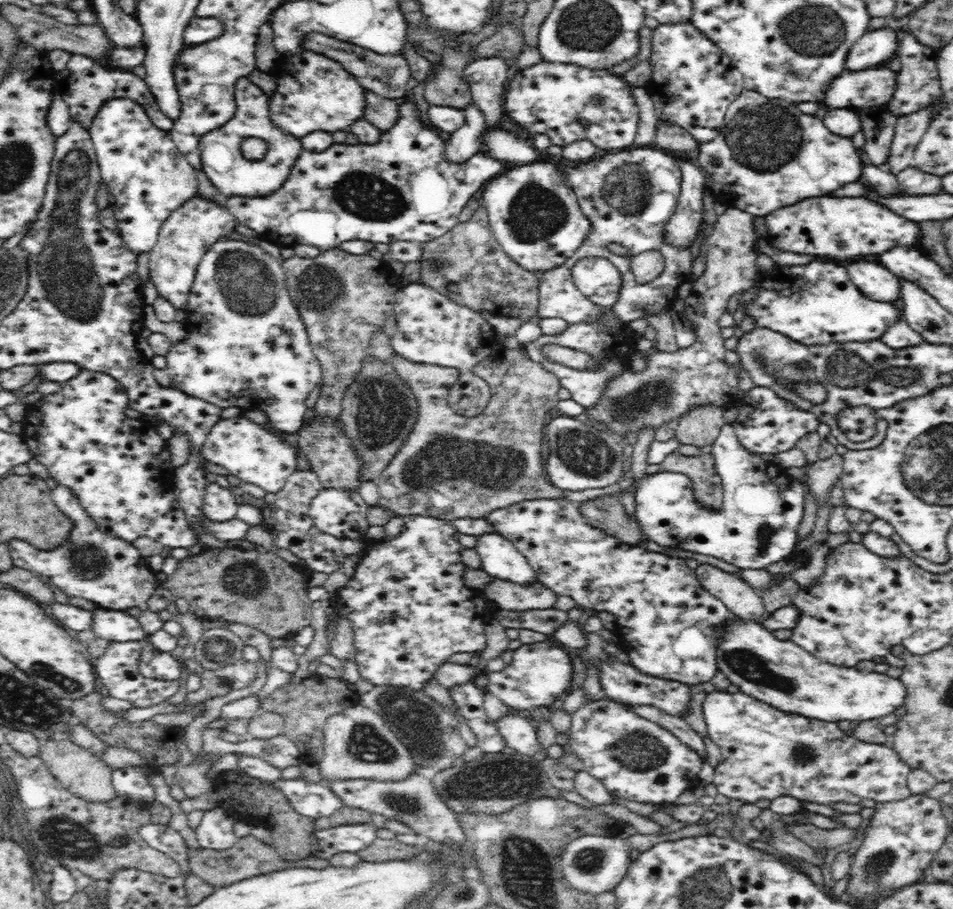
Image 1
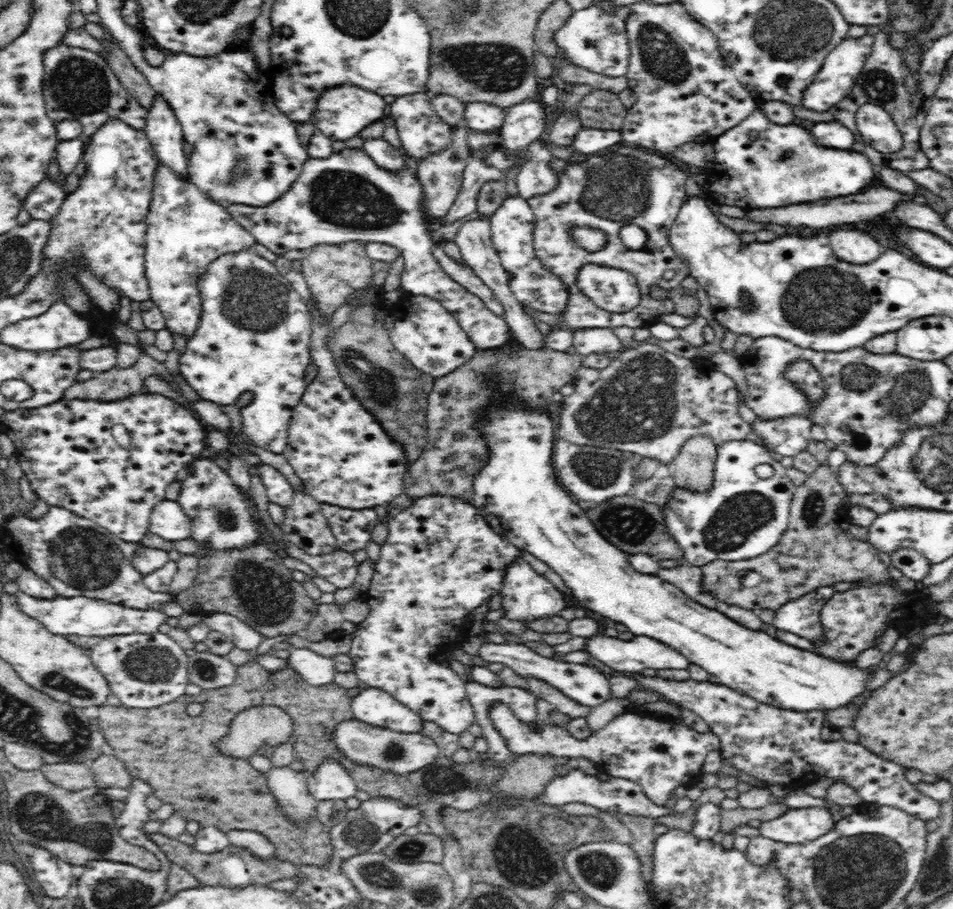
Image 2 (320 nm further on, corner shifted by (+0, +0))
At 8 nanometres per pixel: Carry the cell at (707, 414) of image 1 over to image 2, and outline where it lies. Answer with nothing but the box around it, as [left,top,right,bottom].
[667,434,717,492]

